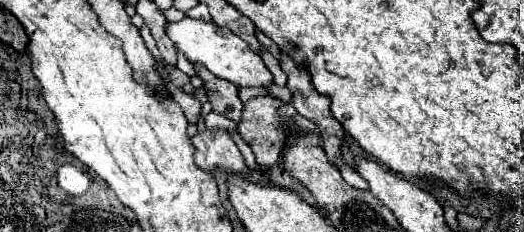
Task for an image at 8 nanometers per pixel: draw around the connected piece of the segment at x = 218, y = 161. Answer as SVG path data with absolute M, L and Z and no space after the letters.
M205 128L203 132L197 132L191 140L195 146L195 162L199 168L225 168L227 172L237 174L249 172L237 144L225 128Z

